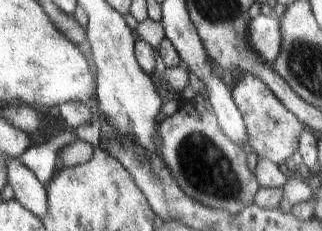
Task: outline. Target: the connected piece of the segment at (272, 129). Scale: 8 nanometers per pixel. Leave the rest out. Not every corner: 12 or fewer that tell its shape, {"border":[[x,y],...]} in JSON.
{"border":[[259,78],[230,94],[247,150],[276,166],[298,151],[305,126]]}

